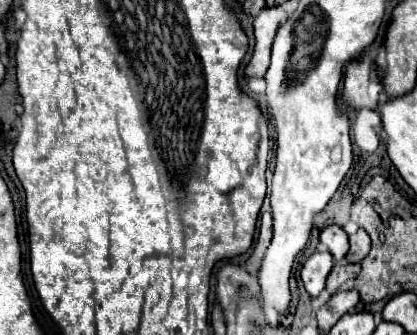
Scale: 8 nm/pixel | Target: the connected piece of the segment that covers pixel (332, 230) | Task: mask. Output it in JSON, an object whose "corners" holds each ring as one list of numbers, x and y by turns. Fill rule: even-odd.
{"corners":[[330,225,320,233,320,243,332,253,334,261,342,261,346,251,348,251,348,235,344,233,342,227,338,225]]}

